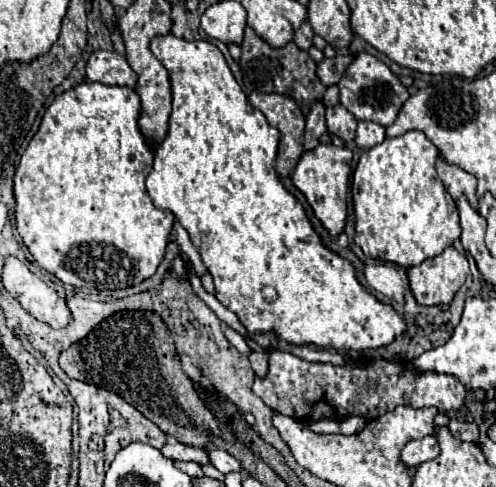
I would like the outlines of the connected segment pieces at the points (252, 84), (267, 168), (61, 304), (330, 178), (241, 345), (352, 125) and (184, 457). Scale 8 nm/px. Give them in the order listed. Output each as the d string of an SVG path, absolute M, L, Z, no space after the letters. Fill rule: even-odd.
M246 27L244 41L240 47L242 47L240 67L246 69L242 73L244 73L244 85L248 87L248 91L286 95L286 97L298 101L298 105L304 109L304 115L308 113L310 103L314 99L322 99L326 87L316 77L316 63L296 43L288 43L282 49L274 49L262 37L258 37L250 27Z
M172 33L166 37L156 37L150 45L152 53L156 55L158 61L162 61L162 65L168 69L170 73L170 83L172 83L172 115L170 115L170 127L168 127L168 135L166 139L156 147L154 153L154 167L148 175L148 195L152 197L154 205L158 209L170 209L174 213L174 217L182 223L182 227L190 233L190 239L194 243L194 247L198 249L206 269L210 271L212 279L214 279L214 287L216 287L216 299L228 307L230 311L234 311L238 315L238 319L242 321L242 325L248 329L250 335L256 333L276 333L278 339L284 339L288 343L294 345L318 345L318 347L326 347L326 349L356 349L356 351L364 351L364 349L376 349L376 347L384 347L390 345L398 335L404 333L406 323L402 319L400 313L396 313L392 309L392 305L380 303L372 293L368 293L360 281L358 275L352 267L352 263L344 257L340 257L338 253L330 251L322 237L314 231L304 207L300 205L300 201L286 191L286 187L280 183L280 179L276 177L274 171L274 159L276 159L276 151L278 151L278 139L280 133L276 127L272 127L264 113L260 109L254 109L248 103L248 97L244 95L244 91L240 89L240 85L236 83L230 67L226 65L224 55L220 53L220 49L208 41L184 41L174 37Z
M8 255L4 259L2 283L6 291L38 321L50 323L50 327L64 327L70 323L66 301L60 299L58 293L40 277L36 277L16 255Z
M320 143L318 147L306 151L292 175L294 185L304 193L314 215L322 221L322 225L330 231L330 235L338 235L344 229L346 221L346 197L348 197L348 183L352 173L352 151L348 147L338 147L334 143Z
M224 327L224 335L226 335L226 339L242 353L242 355L248 355L252 349L248 347L248 343L246 343L246 339L240 335L240 333L236 333L232 327Z
M342 105L328 107L326 109L326 123L328 133L338 135L346 145L354 145L354 133L356 133L356 119L350 111L346 111Z
M170 441L166 443L166 447L162 449L164 455L172 461L194 461L198 465L208 465L210 459L208 459L208 453L202 451L202 449L196 449L196 447L190 447L190 445L182 445L178 441Z

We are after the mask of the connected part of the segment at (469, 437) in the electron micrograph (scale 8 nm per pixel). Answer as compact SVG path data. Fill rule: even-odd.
M452 419L448 423L448 427L462 441L478 441L478 437L480 437L480 429L474 421L470 421L470 425L468 425L468 423L460 423L458 419Z

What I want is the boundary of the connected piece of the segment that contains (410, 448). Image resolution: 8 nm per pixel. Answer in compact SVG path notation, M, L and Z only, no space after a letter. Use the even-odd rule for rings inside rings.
M430 435L426 439L418 439L418 441L408 441L406 447L402 449L402 463L408 467L416 467L424 461L434 459L440 453L436 437Z

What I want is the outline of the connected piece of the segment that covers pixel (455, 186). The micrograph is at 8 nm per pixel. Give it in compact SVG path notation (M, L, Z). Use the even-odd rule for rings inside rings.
M442 155L438 159L438 163L436 163L436 169L438 169L438 177L442 179L444 187L448 189L448 193L454 199L458 199L458 195L464 193L464 195L468 195L472 207L476 207L476 203L478 203L476 195L474 195L476 193L476 179L470 173L466 173L464 169L460 169L456 165L446 163Z

